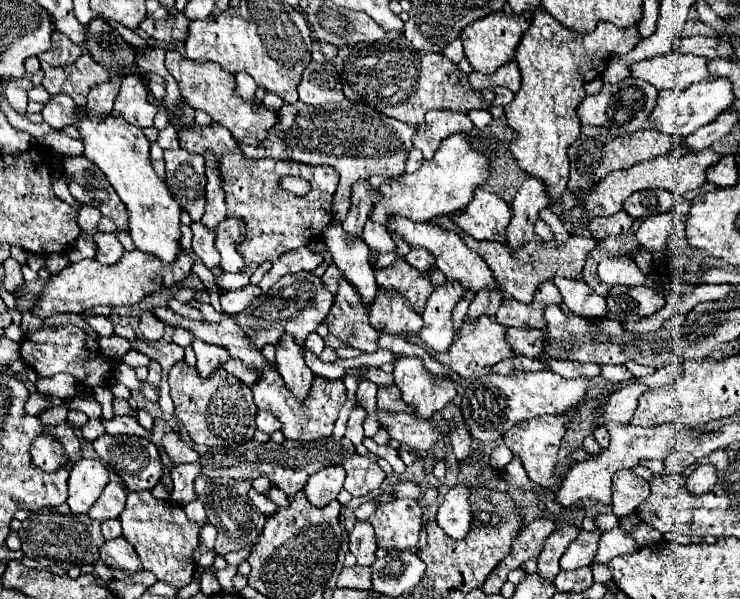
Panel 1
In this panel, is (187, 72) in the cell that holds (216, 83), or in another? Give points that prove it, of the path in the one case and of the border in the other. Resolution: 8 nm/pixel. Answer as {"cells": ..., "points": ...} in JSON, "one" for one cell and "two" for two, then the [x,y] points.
{"cells":"one","points":[[216,81]]}

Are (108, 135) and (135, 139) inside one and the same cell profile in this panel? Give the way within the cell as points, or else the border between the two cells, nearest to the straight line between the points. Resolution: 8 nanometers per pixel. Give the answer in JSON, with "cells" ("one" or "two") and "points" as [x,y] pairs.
{"cells":"one","points":[[131,141]]}

